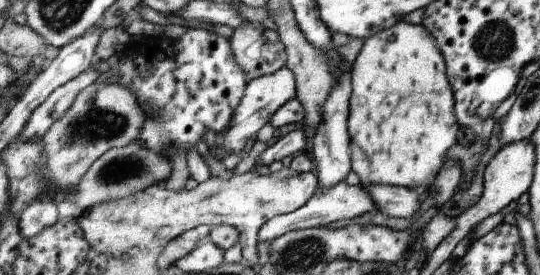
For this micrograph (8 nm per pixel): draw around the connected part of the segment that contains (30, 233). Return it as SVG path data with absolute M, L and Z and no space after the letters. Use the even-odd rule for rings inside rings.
M38 200L27 205L18 215L20 233L32 239L42 233L46 227L52 227L60 221L58 205L54 200Z

